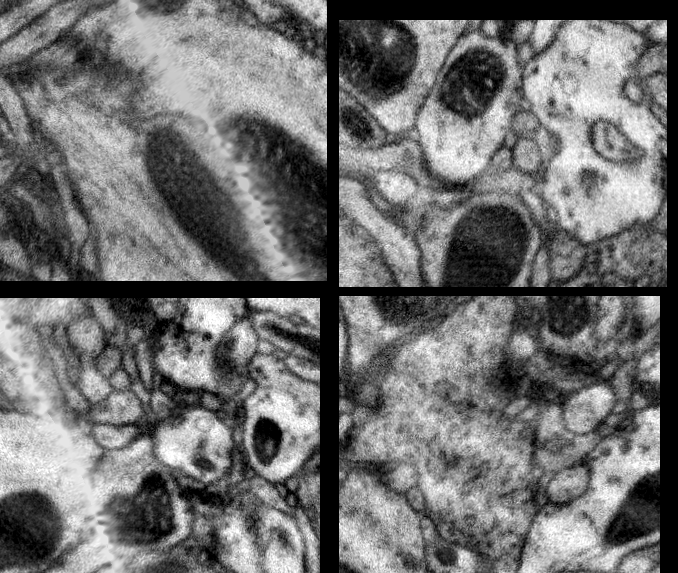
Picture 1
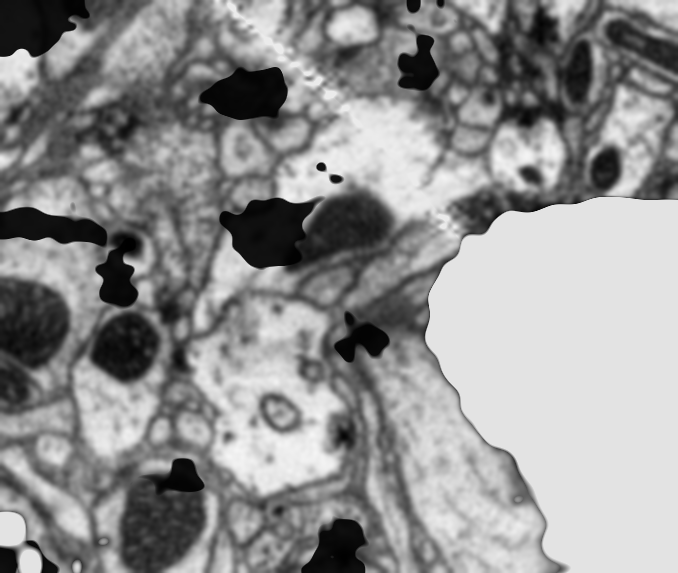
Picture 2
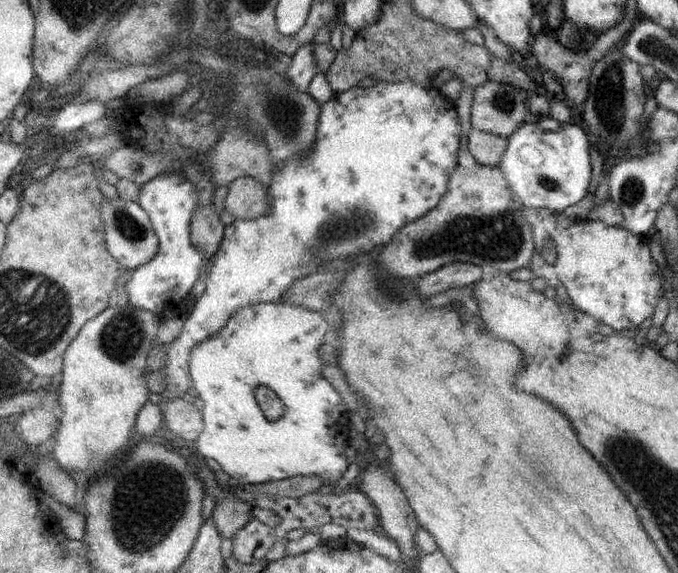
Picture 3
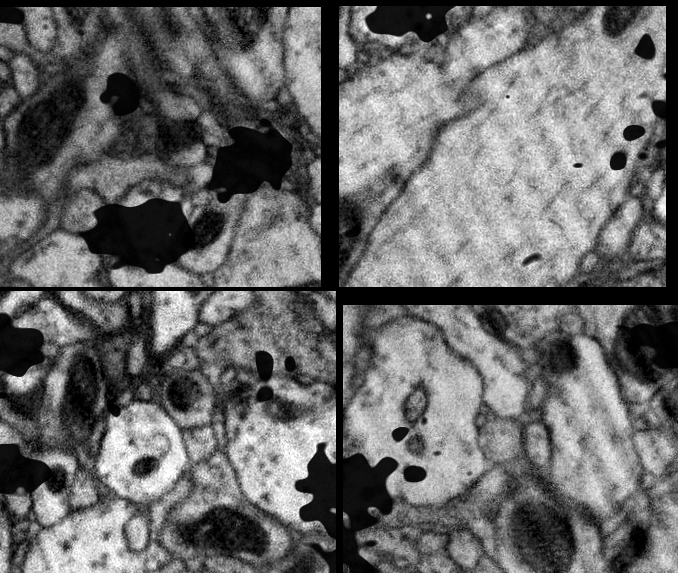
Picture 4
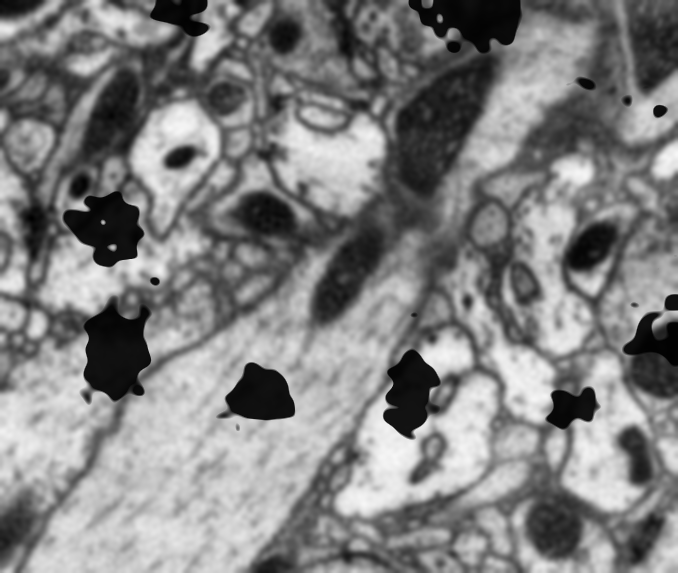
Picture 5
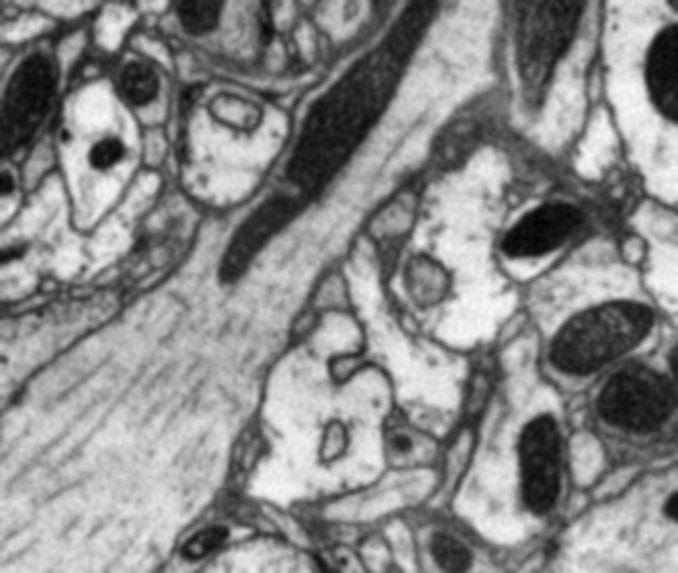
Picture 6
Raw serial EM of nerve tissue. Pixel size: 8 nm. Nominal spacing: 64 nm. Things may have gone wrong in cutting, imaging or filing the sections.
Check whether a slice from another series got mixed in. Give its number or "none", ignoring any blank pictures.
none

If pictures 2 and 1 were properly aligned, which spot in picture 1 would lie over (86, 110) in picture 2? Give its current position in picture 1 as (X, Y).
(392, 410)

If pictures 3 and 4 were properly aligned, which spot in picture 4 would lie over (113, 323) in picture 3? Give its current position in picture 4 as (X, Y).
(568, 343)

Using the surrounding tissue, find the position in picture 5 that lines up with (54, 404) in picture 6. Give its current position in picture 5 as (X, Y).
(141, 424)

